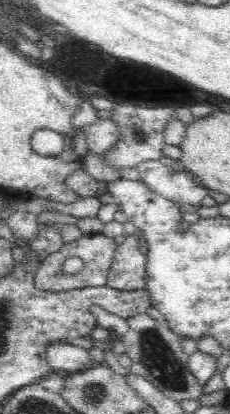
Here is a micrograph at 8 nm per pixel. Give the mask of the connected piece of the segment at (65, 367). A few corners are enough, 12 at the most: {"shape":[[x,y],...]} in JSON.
{"shape":[[48,346],[53,372],[75,373],[95,366],[85,348]]}

